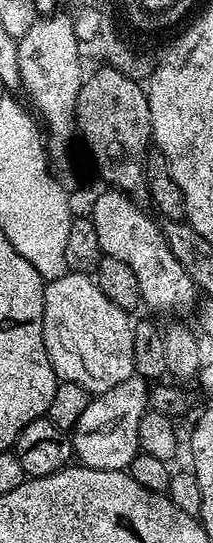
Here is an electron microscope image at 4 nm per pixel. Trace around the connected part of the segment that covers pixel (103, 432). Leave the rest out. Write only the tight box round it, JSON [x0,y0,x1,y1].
[71,375,150,471]

